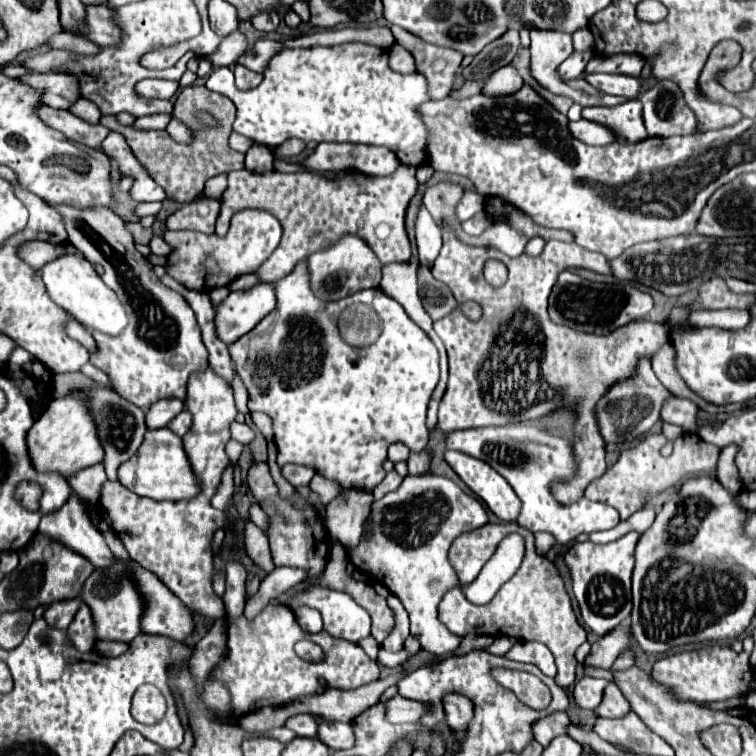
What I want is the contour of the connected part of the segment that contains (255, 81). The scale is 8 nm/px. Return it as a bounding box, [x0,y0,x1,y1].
[234,65,262,91]

